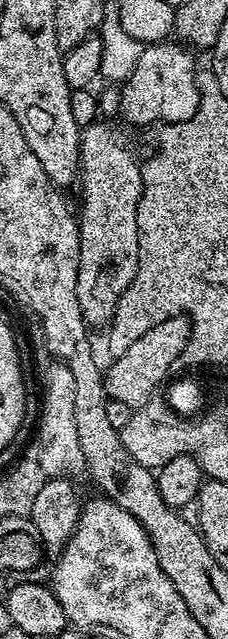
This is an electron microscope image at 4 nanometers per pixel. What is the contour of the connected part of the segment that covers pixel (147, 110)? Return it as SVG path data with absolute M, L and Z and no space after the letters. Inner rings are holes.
M181 42L144 45L135 70L131 71L119 88L121 112L125 115L126 125L178 124L187 122L187 118L191 118L195 110L199 110L201 88L199 83L197 84L197 64L192 55L194 56L194 53Z

